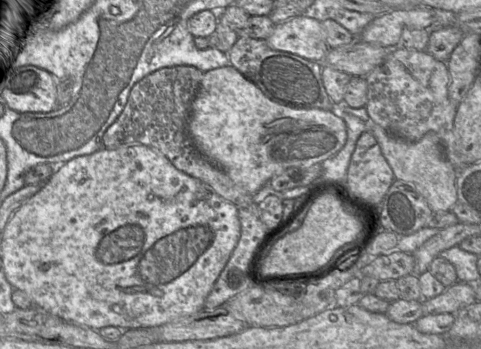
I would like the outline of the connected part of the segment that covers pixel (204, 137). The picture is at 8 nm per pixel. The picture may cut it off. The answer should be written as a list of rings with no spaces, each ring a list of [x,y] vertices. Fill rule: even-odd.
[[[229,65],[212,69],[204,73],[197,95],[192,103],[190,120],[188,122],[188,135],[196,150],[210,162],[221,168],[236,185],[242,187],[251,194],[258,194],[258,192],[268,184],[274,176],[280,174],[284,170],[290,167],[321,164],[324,160],[337,154],[346,143],[347,128],[344,120],[340,117],[339,109],[335,104],[332,110],[318,108],[297,109],[278,104],[267,98],[253,82],[242,75],[236,68]]]

